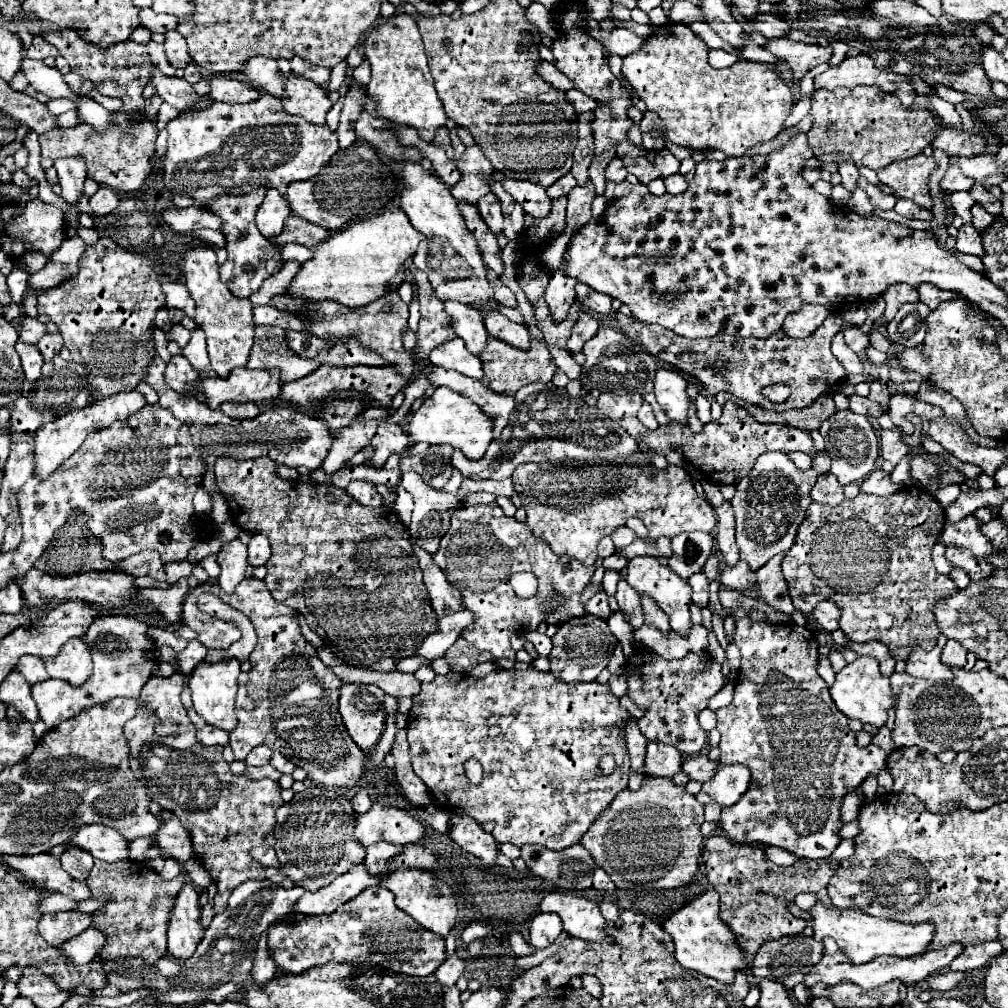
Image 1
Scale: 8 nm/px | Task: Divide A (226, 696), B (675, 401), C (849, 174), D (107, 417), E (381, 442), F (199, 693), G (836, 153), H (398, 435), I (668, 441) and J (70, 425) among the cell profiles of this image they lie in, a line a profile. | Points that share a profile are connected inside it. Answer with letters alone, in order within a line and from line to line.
A F
B
C
D J
E H
G
I

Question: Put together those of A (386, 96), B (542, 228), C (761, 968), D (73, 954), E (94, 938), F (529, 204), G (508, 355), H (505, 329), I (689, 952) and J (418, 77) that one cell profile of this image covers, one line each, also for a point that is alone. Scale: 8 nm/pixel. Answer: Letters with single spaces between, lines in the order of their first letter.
A J
B
C
D E
F
G
H
I

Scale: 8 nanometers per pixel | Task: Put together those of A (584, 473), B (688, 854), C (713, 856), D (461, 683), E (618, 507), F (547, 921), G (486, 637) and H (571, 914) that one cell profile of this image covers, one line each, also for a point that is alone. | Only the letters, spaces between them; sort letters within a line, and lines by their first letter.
A E
B
C
D
F
G
H

